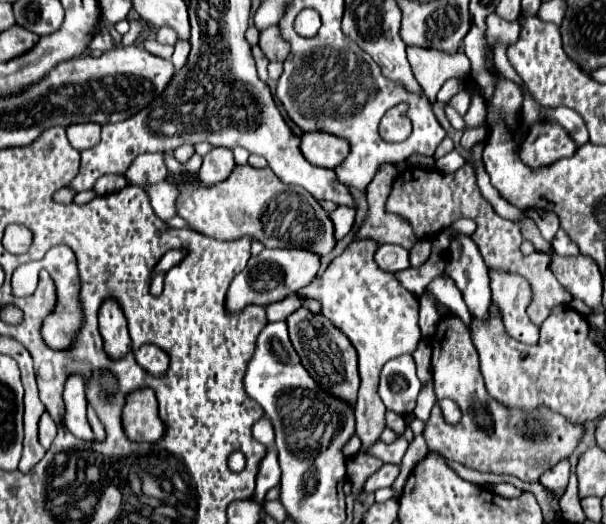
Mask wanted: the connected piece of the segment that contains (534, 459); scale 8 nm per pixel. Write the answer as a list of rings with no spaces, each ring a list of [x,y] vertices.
[[[446,315],[436,327],[436,335],[432,339],[432,377],[436,397],[452,399],[460,407],[462,419],[452,425],[444,419],[442,409],[434,405],[422,435],[428,449],[444,455],[450,461],[462,463],[468,469],[514,475],[532,483],[538,481],[540,475],[560,459],[566,459],[582,437],[582,425],[572,425],[562,415],[556,415],[548,409],[522,413],[500,407],[500,403],[486,393],[478,367],[478,351],[470,339],[470,331],[456,315]]]

